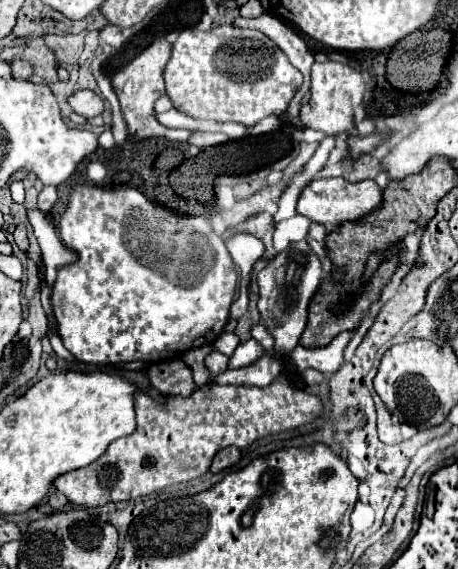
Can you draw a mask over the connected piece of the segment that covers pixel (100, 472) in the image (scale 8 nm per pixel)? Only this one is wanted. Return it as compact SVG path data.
M287 368L281 378L277 378L269 388L243 388L243 386L219 386L219 384L205 384L197 388L189 398L181 396L167 396L167 404L157 404L145 394L135 394L135 412L137 412L137 428L131 436L119 438L109 444L107 452L93 464L67 472L59 478L55 478L53 486L61 494L67 496L69 502L77 506L105 506L107 502L125 502L131 498L141 498L149 496L165 486L187 482L193 478L203 476L209 466L213 456L227 446L237 446L237 448L247 448L253 444L257 438L283 432L289 428L297 428L305 422L311 422L319 416L321 412L321 402L315 396L305 394L303 390L293 390L289 386L289 376L293 372Z

